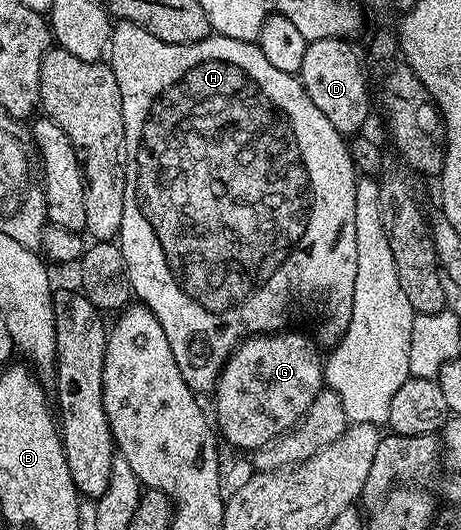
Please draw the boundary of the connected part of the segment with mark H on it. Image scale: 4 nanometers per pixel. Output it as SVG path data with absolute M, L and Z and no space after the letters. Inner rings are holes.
M122 20L114 23L111 28L109 37L109 47L107 49L107 63L113 69L115 74L115 82L119 82L119 94L123 98L123 126L125 127L125 177L127 178L127 186L125 187L125 197L123 198L123 226L121 227L121 235L119 243L123 250L123 258L125 265L129 271L129 287L132 295L136 297L140 303L147 305L151 310L151 314L155 314L155 318L159 318L159 326L163 326L163 334L167 334L167 342L171 346L171 354L175 354L175 362L179 366L179 374L183 374L183 382L187 382L187 386L194 394L212 393L217 386L217 379L221 373L221 368L229 358L229 353L241 343L242 340L258 334L268 334L286 327L285 324L291 318L291 313L297 306L297 290L295 290L295 282L299 282L299 278L313 290L315 296L329 296L331 304L353 304L353 293L355 292L355 280L353 279L353 266L355 263L355 249L353 247L353 189L359 179L358 169L353 162L353 153L350 145L347 143L346 137L342 136L339 130L335 130L335 126L331 126L331 122L327 118L327 114L322 114L315 107L315 102L311 102L311 98L307 98L307 90L301 85L300 79L291 74L283 74L283 70L279 70L275 66L271 66L271 62L267 62L267 58L263 58L261 49L256 43L247 41L236 41L235 38L227 38L210 34L207 38L209 44L204 44L202 40L194 44L168 44L159 38L155 38L147 30L143 30L139 26L135 26L130 20ZM281 260L281 312L241 312L243 308L237 310L225 310L231 308L235 302L241 302L241 298L247 294L247 290L251 288L251 284L255 284L257 280L265 278ZM213 284L227 284L225 288L217 288L217 292L213 292Z

